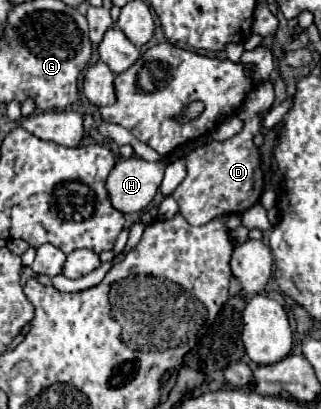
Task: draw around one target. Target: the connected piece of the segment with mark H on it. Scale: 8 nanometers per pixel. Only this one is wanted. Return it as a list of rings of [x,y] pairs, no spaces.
[[[140,157],[120,161],[108,177],[112,205],[122,213],[144,211],[160,189],[166,163],[150,163]]]

